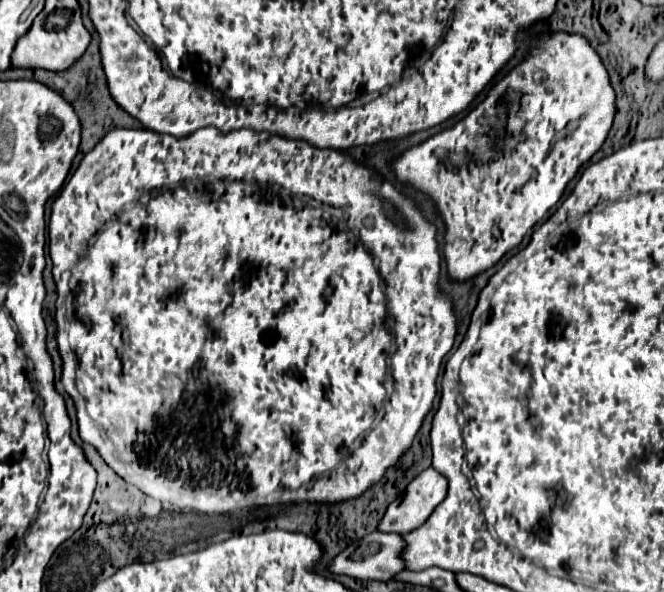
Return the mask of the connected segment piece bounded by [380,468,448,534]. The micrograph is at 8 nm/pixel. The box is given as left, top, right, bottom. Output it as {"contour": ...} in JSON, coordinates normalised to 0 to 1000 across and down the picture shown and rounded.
{"contour":[[[642,791],[620,818],[614,818],[608,838],[596,841],[572,882],[575,899],[614,902],[636,889],[651,861],[672,841],[675,811],[654,791]]]}

